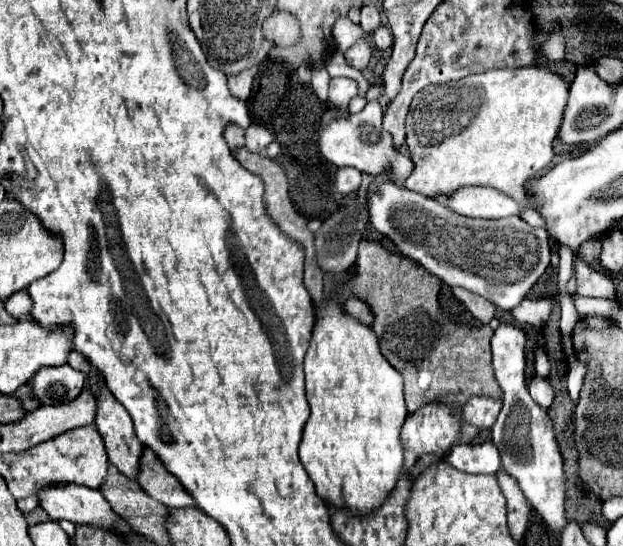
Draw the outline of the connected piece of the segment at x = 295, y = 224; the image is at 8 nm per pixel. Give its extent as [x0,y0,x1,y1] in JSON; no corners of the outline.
[233,147,313,257]

